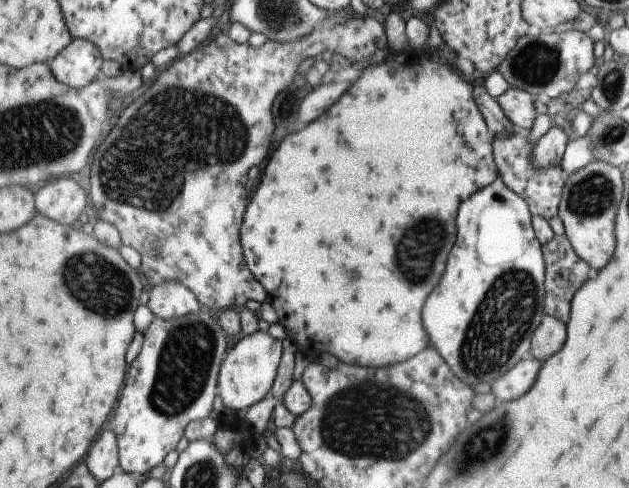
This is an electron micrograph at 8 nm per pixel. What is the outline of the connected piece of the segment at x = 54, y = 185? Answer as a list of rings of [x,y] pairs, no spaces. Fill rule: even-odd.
[[[72,176],[52,180],[37,189],[36,204],[37,212],[68,226],[74,225],[90,207],[86,191]]]

